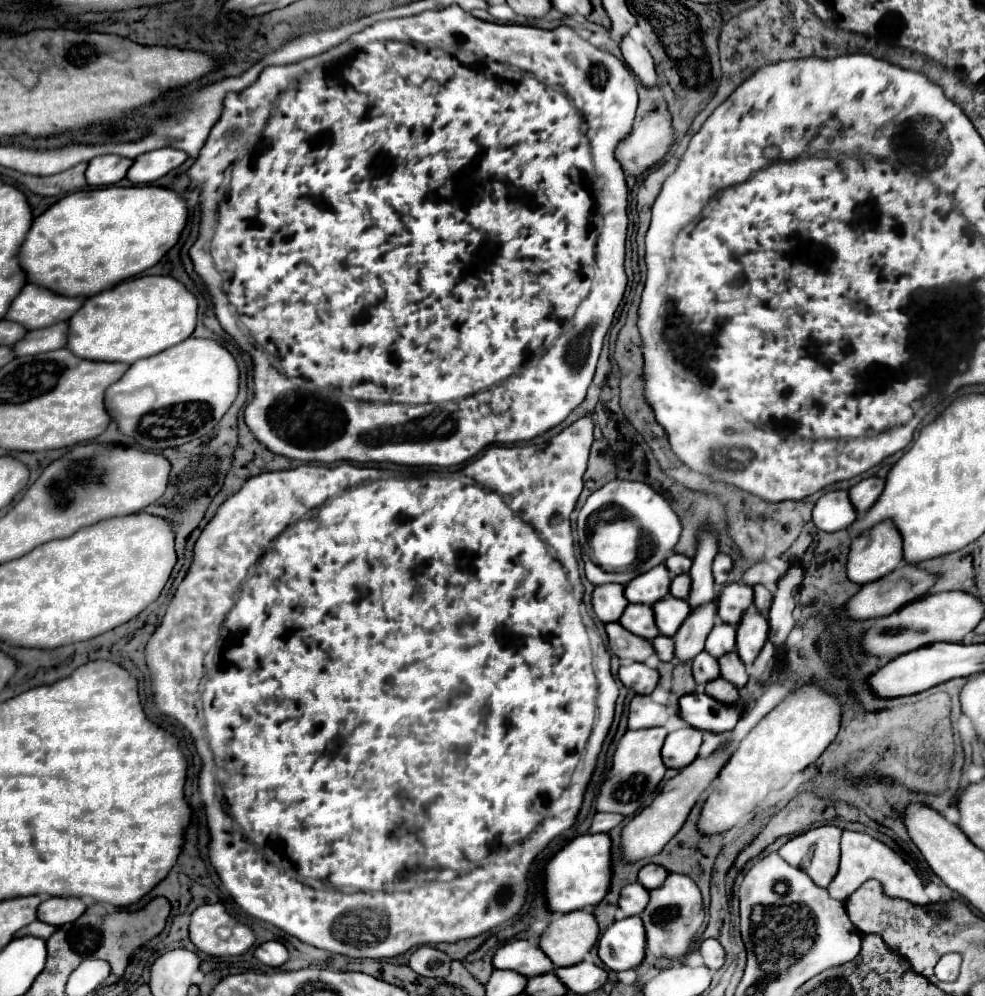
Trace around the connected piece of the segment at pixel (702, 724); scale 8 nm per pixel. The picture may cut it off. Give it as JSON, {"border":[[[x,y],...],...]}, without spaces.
{"border":[[[703,692],[681,696],[679,710],[681,710],[681,718],[689,726],[715,734],[733,730],[739,720],[737,708],[721,708],[721,704],[715,704],[715,700],[705,696]]]}

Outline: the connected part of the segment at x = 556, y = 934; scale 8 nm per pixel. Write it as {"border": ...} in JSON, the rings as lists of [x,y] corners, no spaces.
{"border":[[[575,910],[575,912],[563,914],[561,918],[553,920],[547,926],[547,930],[541,936],[541,950],[551,958],[551,962],[557,968],[573,966],[573,964],[579,964],[589,954],[589,950],[595,946],[597,938],[599,938],[599,924],[597,924],[595,914],[587,912],[587,910]]]}

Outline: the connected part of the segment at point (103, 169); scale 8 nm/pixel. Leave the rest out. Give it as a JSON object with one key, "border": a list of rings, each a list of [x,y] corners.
{"border":[[[97,156],[89,162],[89,168],[85,172],[87,184],[91,186],[111,186],[123,180],[133,166],[133,160],[125,160],[123,156]]]}

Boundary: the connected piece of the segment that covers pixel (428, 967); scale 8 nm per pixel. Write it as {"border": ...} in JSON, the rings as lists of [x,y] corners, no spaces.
{"border":[[[421,946],[417,952],[413,952],[409,966],[421,976],[445,978],[449,976],[449,970],[451,970],[451,958],[437,948]]]}

